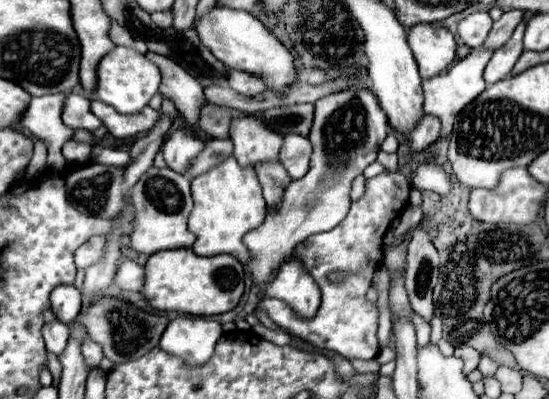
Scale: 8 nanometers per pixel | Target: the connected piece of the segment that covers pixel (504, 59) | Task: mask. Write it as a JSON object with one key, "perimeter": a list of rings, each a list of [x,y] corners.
{"perimeter":[[[521,21],[521,23],[517,25],[517,29],[513,31],[511,39],[509,39],[501,49],[497,49],[497,51],[493,53],[491,61],[489,61],[487,67],[485,67],[485,81],[487,81],[489,85],[493,85],[495,81],[505,79],[505,77],[511,73],[515,61],[517,61],[519,55],[523,53],[523,31],[525,31],[525,25],[527,25],[527,21]]]}

